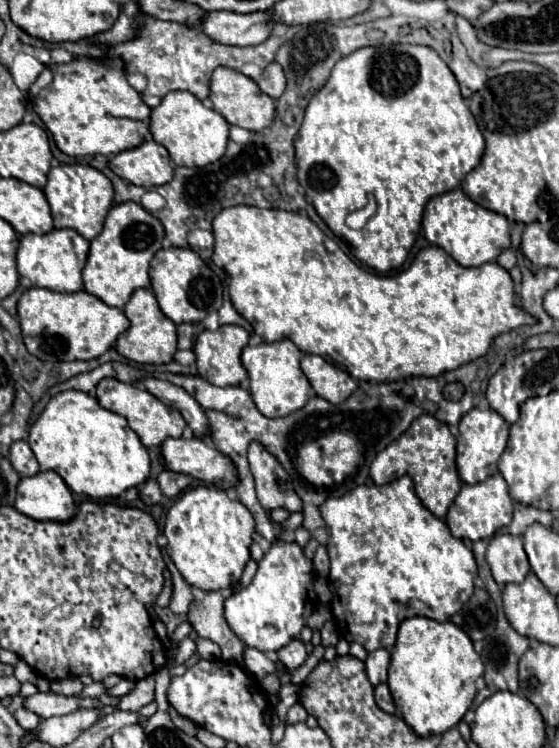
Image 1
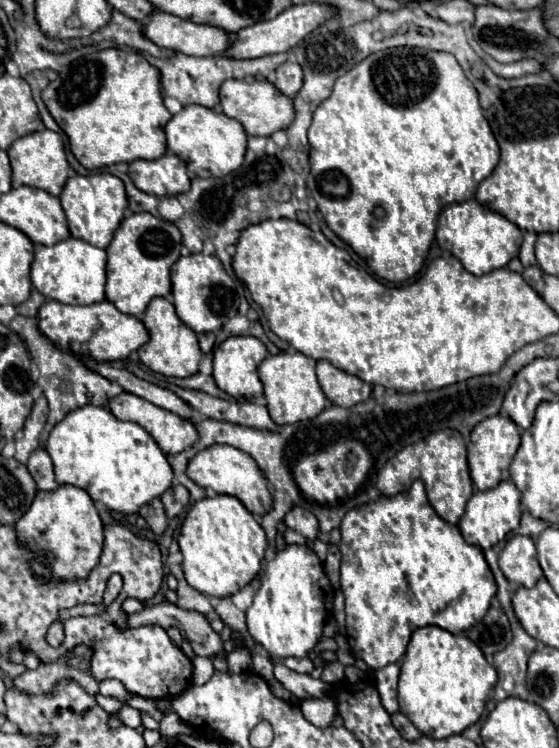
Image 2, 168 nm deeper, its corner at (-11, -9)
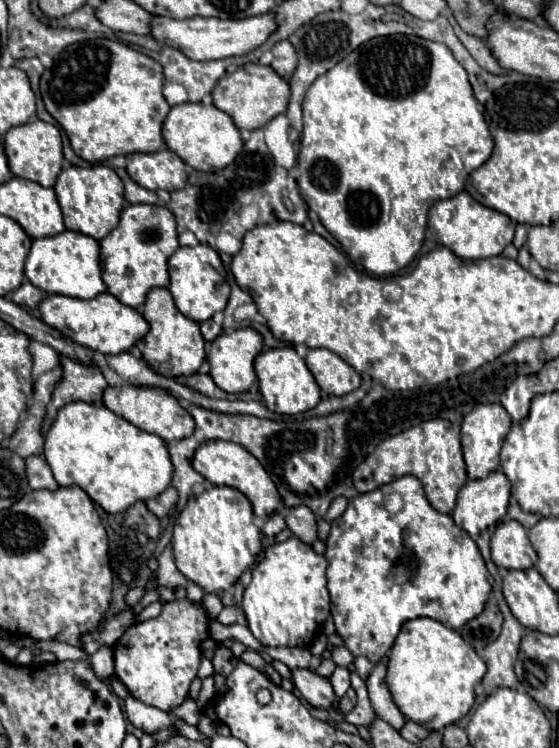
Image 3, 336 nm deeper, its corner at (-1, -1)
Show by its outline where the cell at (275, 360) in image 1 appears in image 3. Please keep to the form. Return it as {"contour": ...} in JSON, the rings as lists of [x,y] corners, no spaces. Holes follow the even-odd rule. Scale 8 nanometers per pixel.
{"contour":[[[292,346],[262,350],[254,360],[254,368],[256,368],[258,382],[260,382],[260,394],[268,410],[292,416],[292,414],[306,412],[318,404],[320,388],[314,376],[310,374],[310,370],[306,368],[306,362],[296,354]]]}

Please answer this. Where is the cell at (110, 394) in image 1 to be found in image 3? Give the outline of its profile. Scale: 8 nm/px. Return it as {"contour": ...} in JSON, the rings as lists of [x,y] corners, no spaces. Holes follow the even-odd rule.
{"contour":[[[120,386],[120,388],[106,388],[104,390],[104,406],[112,412],[118,412],[124,420],[130,420],[132,424],[138,424],[138,428],[146,428],[146,432],[154,432],[156,436],[162,436],[162,440],[182,440],[188,438],[194,432],[194,420],[192,416],[174,400],[166,390],[160,388],[148,388],[148,386]]]}

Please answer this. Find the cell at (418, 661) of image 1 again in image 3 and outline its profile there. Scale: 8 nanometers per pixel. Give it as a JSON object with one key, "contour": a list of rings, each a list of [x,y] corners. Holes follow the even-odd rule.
{"contour":[[[432,618],[408,620],[388,656],[386,682],[400,712],[424,726],[442,730],[466,716],[474,704],[474,686],[484,678],[486,664],[462,636]]]}

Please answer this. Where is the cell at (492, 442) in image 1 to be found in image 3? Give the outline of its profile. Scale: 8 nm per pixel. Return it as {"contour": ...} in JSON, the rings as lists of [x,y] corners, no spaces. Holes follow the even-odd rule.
{"contour":[[[480,404],[464,416],[464,422],[462,422],[462,454],[464,454],[466,472],[468,472],[470,480],[486,478],[490,472],[500,468],[498,454],[500,454],[500,448],[502,448],[506,434],[510,432],[510,426],[512,426],[512,420],[510,420],[508,412],[502,408],[502,404]]]}

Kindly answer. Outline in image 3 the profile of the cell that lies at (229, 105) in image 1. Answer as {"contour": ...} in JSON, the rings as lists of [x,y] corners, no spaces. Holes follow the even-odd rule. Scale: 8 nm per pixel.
{"contour":[[[246,64],[240,66],[236,72],[220,78],[216,88],[212,90],[212,98],[214,98],[214,106],[226,112],[228,116],[232,116],[238,128],[256,130],[262,128],[266,122],[270,122],[274,116],[286,112],[290,100],[290,86],[270,66]]]}

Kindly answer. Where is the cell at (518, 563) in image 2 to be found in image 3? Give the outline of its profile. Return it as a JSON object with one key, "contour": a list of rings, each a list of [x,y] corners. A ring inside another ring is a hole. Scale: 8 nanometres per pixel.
{"contour":[[[516,520],[498,524],[490,550],[494,564],[506,570],[528,570],[538,559],[524,526]]]}

